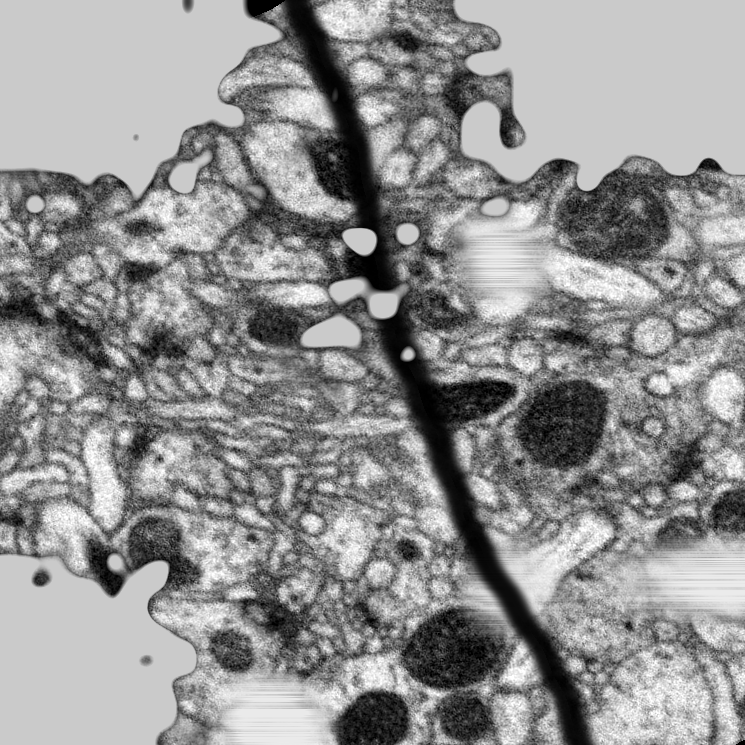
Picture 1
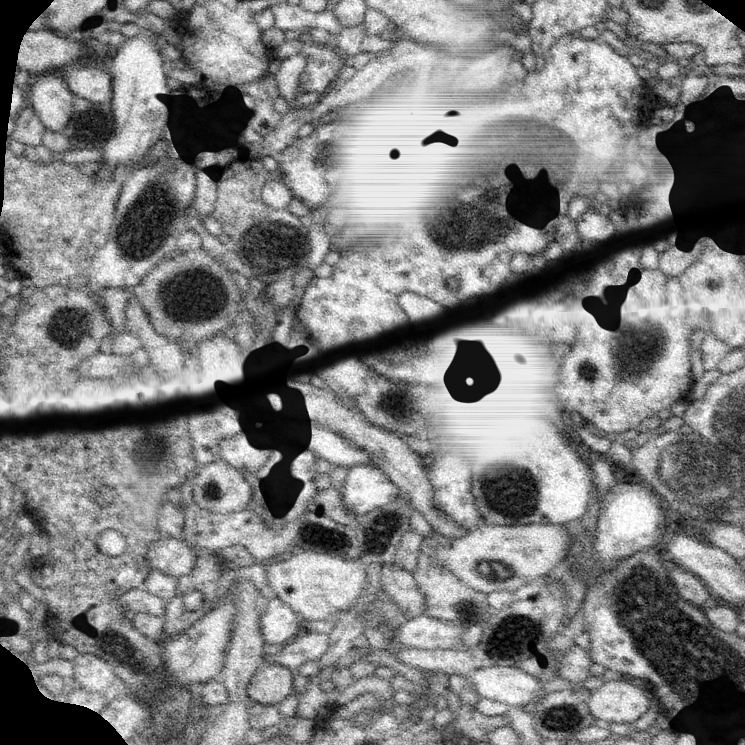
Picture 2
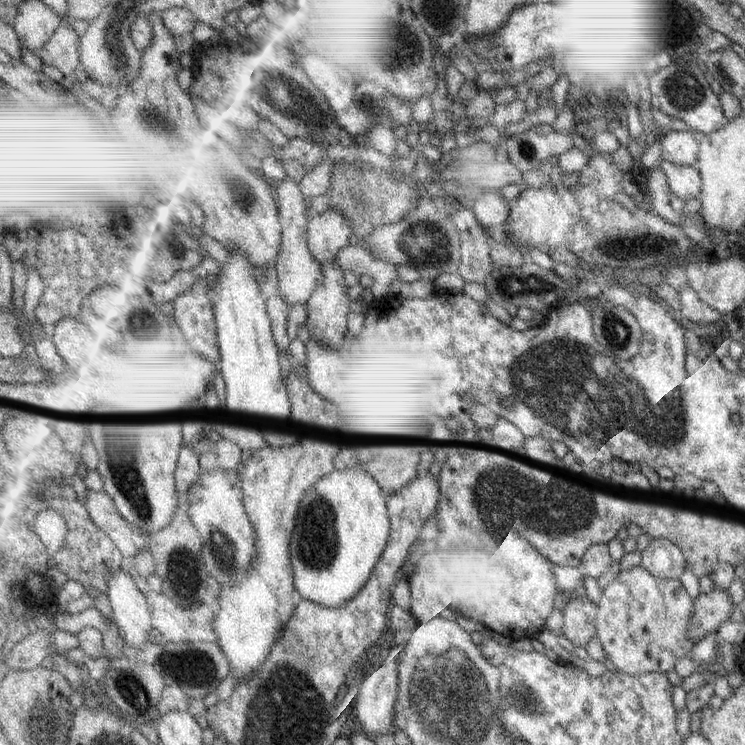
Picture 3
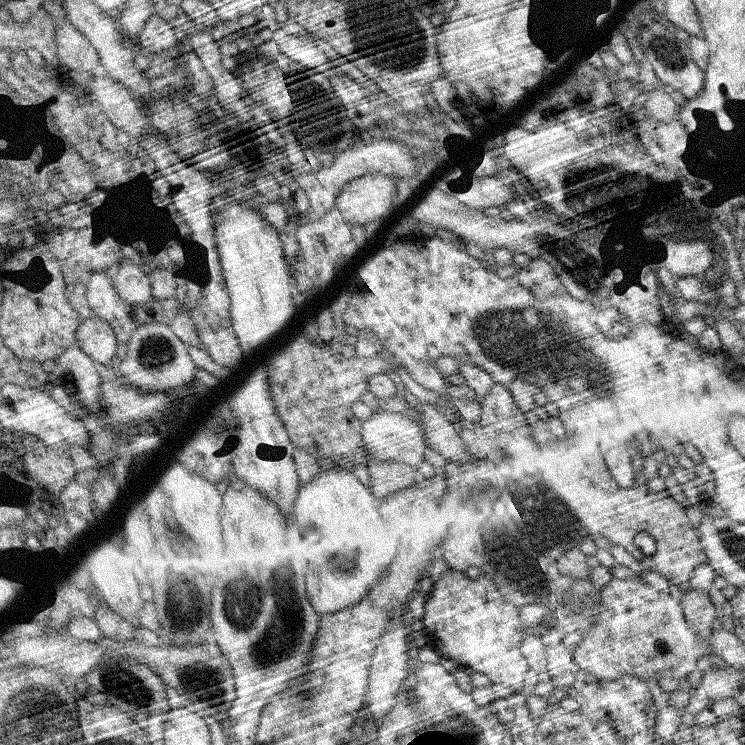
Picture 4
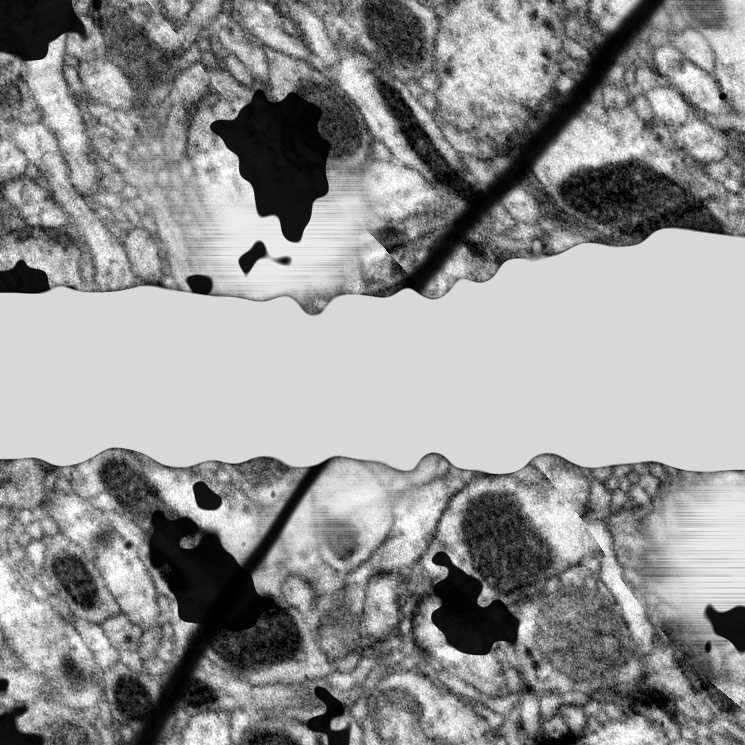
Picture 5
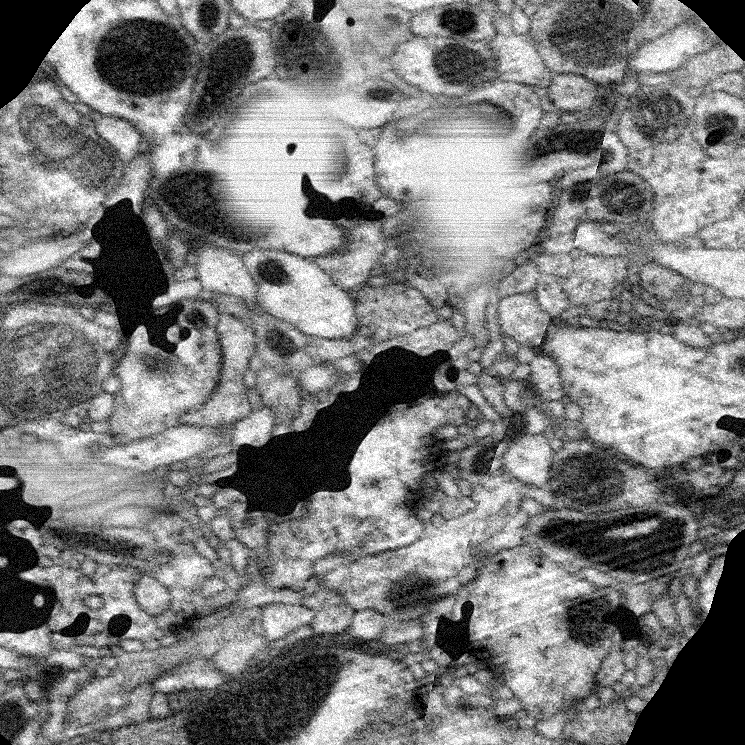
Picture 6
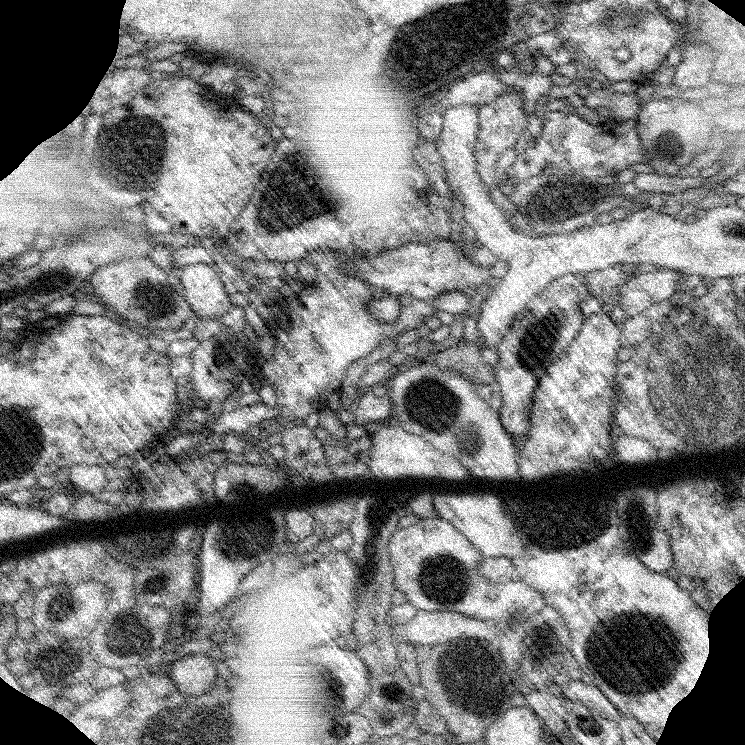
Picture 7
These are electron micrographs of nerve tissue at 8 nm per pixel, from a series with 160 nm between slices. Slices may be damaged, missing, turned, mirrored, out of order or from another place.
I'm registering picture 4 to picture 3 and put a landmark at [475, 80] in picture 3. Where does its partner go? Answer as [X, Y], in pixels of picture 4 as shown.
[479, 72]

